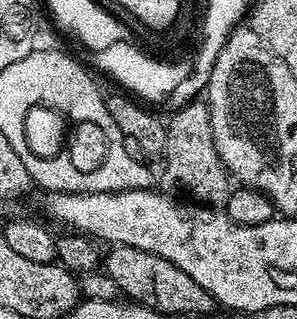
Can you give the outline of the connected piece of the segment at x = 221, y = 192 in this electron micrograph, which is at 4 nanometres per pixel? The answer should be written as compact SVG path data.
M195 99L172 114L166 123L166 142L162 149L164 171L158 175L159 182L161 179L163 183L161 186L168 191L172 191L172 188L196 189L204 197L217 193L220 199L226 199L231 193L232 181L214 147L213 125L207 104Z

